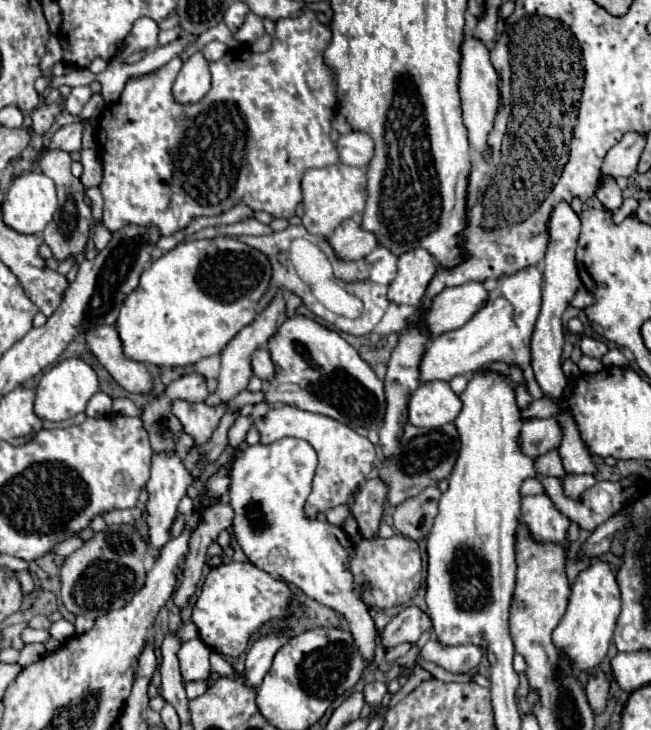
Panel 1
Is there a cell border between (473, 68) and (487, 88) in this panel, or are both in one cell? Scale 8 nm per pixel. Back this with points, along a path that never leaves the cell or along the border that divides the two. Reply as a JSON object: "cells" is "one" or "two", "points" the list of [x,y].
{"cells":"one","points":[[475,81]]}

